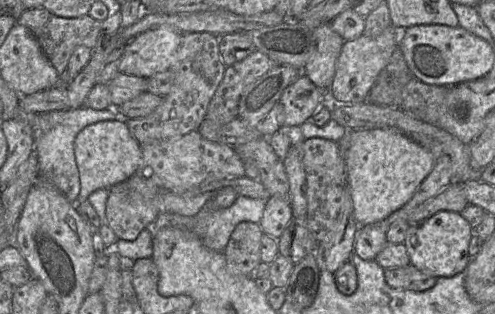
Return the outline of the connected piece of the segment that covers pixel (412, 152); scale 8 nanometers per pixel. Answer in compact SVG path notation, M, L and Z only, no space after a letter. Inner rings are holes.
M389 128L349 130L348 148L344 151L348 191L353 204L353 215L359 226L378 224L403 207L415 194L432 171L435 157L431 152L403 133Z

